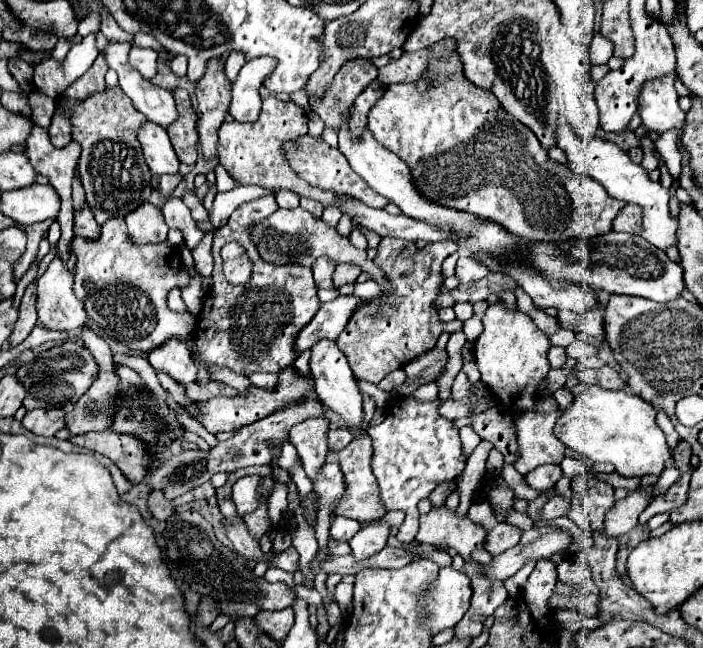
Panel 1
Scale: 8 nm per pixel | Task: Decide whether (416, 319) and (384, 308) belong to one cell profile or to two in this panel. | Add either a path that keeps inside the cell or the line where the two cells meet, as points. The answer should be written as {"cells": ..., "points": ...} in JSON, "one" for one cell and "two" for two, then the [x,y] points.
{"cells":"one","points":[[410,321]]}

